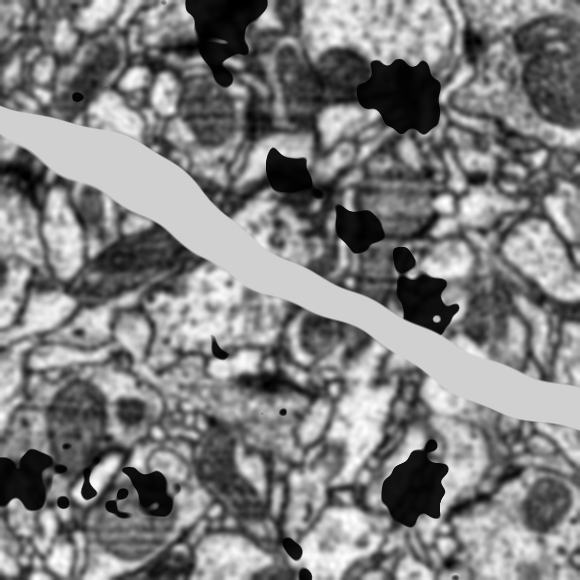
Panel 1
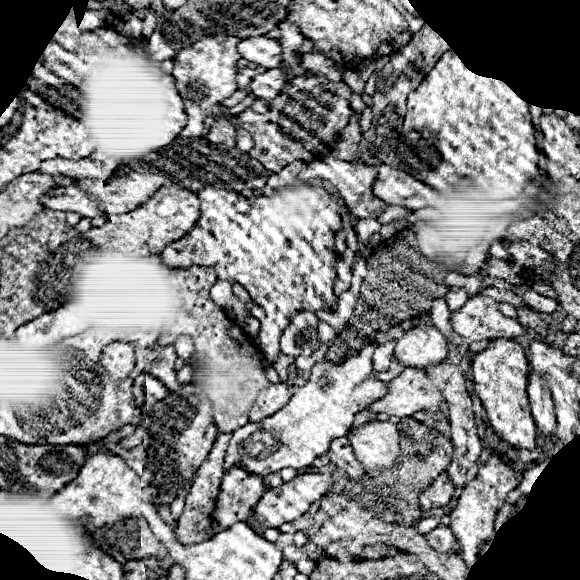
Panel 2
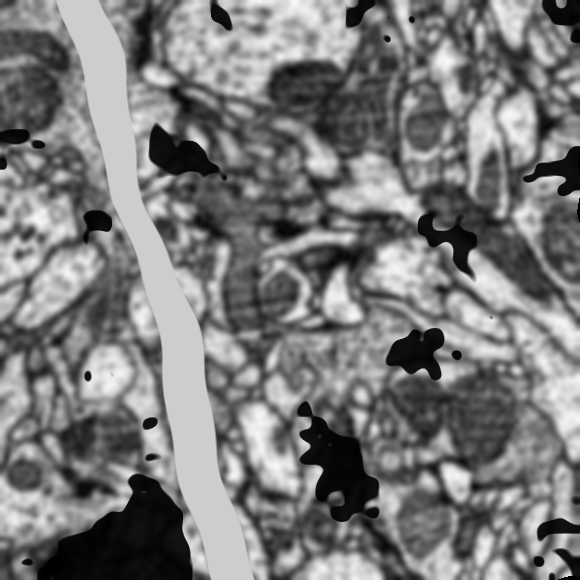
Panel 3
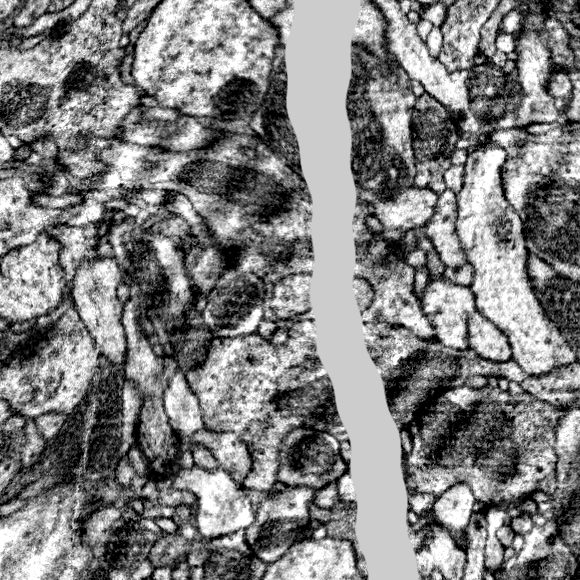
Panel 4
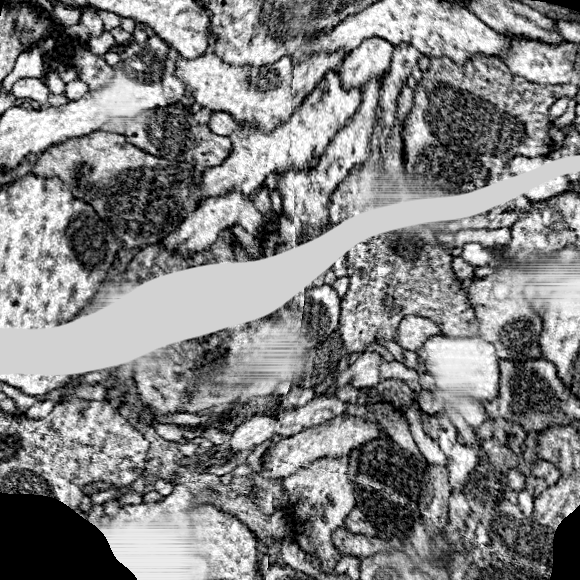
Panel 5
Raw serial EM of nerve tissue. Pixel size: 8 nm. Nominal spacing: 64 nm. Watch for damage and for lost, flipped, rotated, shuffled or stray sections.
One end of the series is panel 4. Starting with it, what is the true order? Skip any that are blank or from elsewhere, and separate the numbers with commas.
4, 5, 3, 1, 2

